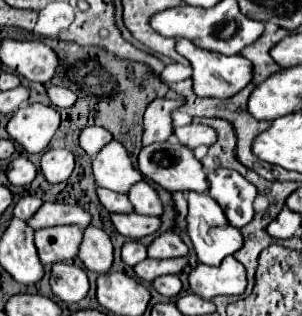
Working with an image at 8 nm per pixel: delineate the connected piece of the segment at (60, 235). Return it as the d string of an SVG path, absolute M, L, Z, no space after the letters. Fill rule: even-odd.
M60 225L36 231L36 247L44 265L70 261L82 243L82 231L76 225Z

